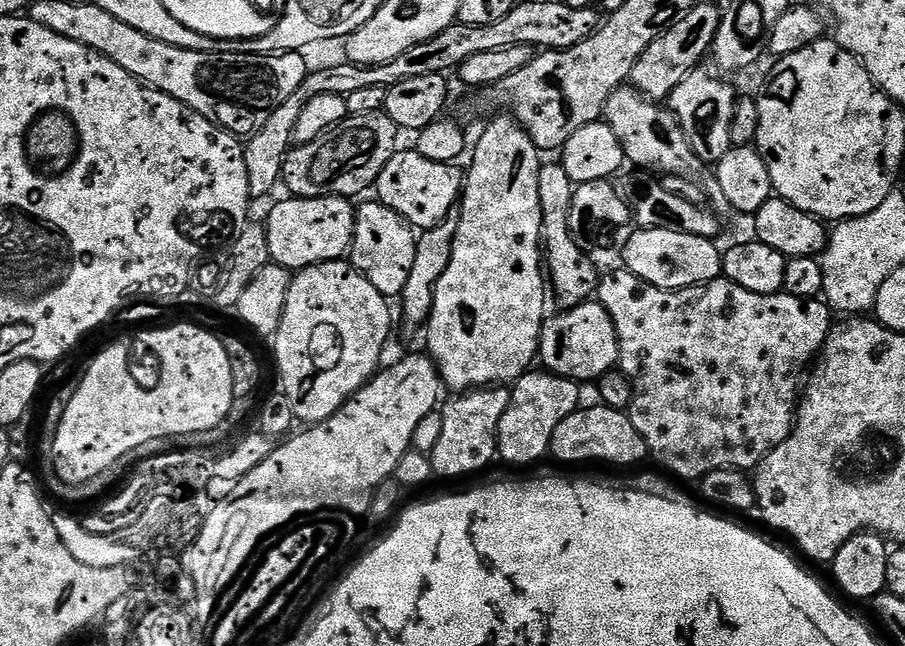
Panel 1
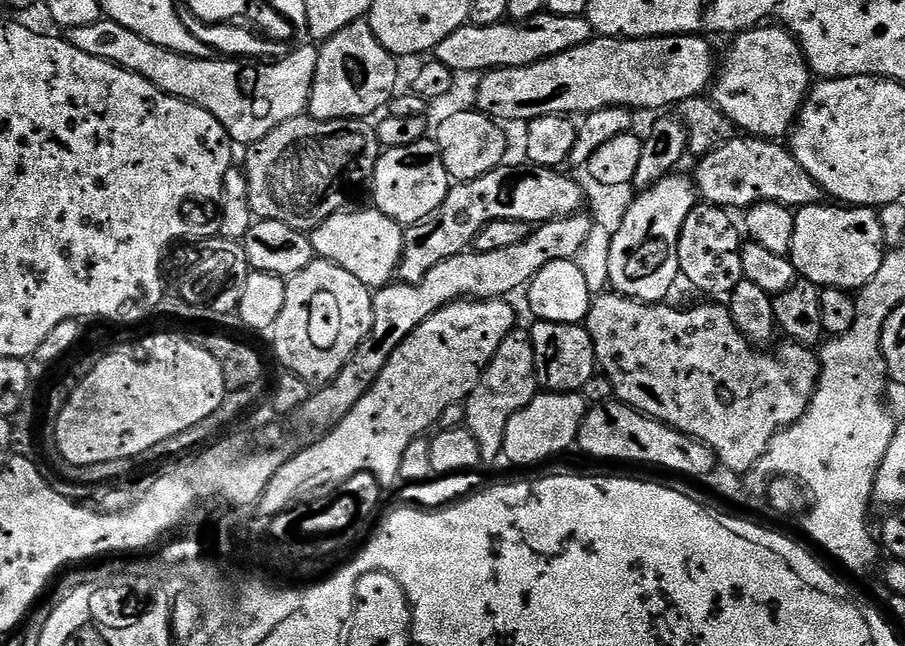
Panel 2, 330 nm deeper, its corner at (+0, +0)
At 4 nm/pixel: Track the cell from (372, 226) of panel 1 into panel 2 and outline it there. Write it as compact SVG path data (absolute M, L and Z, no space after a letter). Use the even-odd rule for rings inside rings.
M375 207L335 212L312 229L312 251L319 259L342 266L354 274L369 290L384 288L397 279L404 249L404 228L396 220L376 211Z

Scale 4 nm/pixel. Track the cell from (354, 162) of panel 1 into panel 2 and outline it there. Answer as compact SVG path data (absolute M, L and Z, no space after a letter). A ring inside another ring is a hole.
M305 114L274 126L270 134L247 149L248 157L242 161L253 217L277 220L311 233L335 212L361 203L376 173L381 151L375 127L364 118L314 120Z

